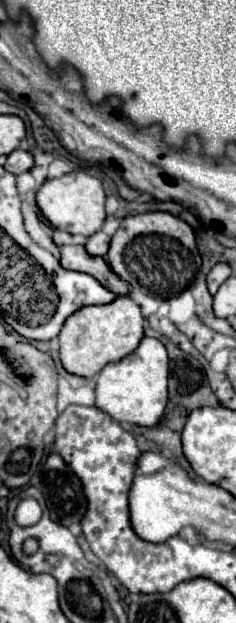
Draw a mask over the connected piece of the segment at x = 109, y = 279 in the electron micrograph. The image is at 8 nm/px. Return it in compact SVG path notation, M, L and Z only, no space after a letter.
M59 245L59 255L61 255L59 261L65 269L93 275L103 287L109 287L117 295L127 293L129 289L127 283L113 273L113 269L105 263L105 259L89 255L83 245Z

